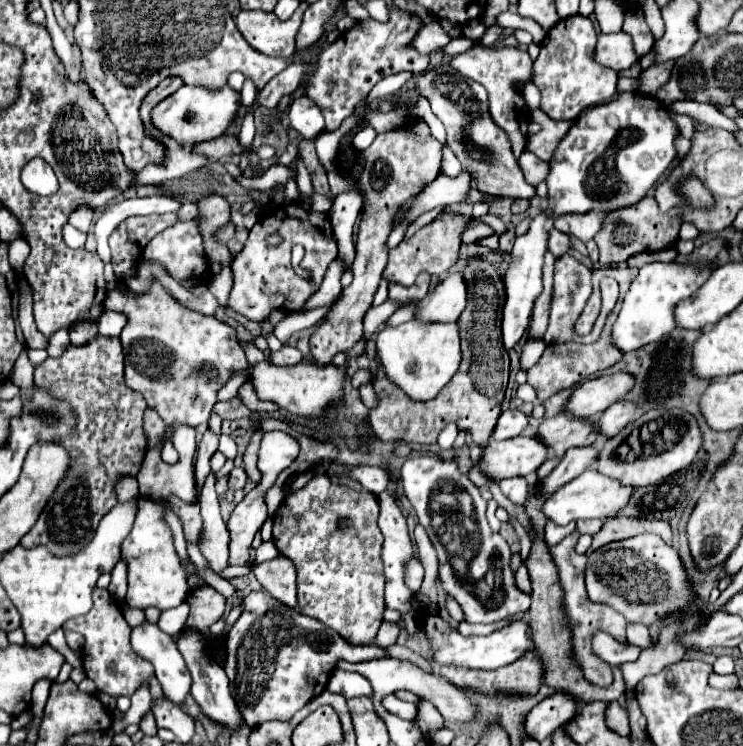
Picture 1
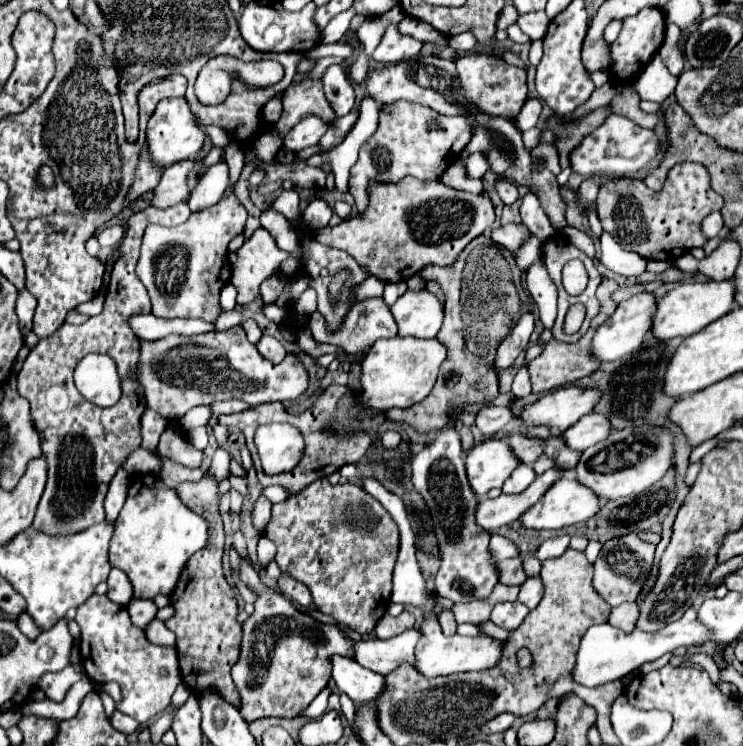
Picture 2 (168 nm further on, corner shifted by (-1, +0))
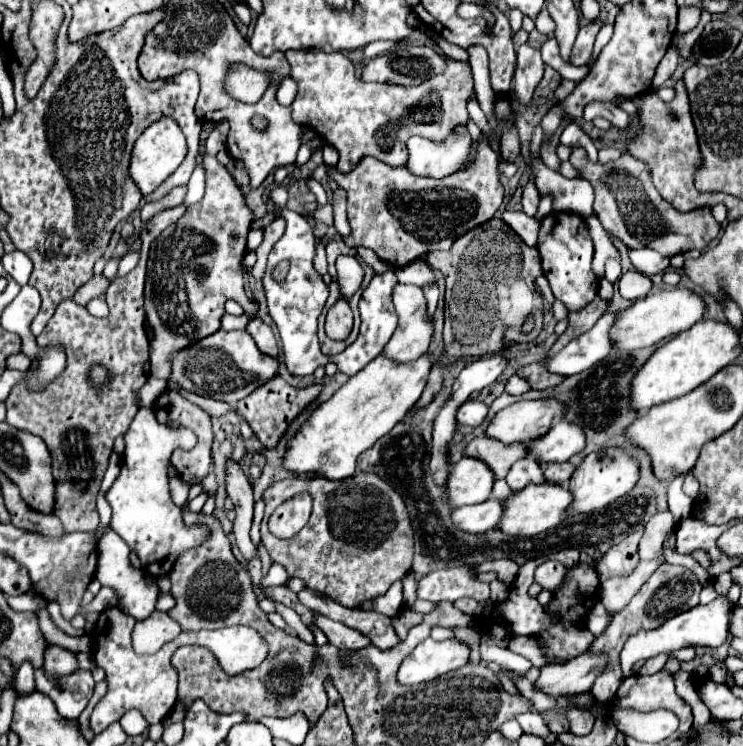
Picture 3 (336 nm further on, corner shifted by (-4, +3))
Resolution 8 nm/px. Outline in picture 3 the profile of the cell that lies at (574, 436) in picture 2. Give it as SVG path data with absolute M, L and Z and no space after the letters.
M558 421L544 437L528 443L528 447L538 463L562 463L584 451L586 433L582 431L582 427L578 427L578 423Z

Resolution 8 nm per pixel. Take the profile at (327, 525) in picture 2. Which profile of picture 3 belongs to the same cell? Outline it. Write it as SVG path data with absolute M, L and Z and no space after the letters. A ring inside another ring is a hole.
M356 473L350 479L330 481L314 479L282 479L266 489L266 513L262 519L262 543L266 545L272 561L300 577L314 591L328 595L344 607L360 609L366 599L378 599L388 587L402 579L412 565L414 533L410 527L406 505L402 497L378 475ZM308 491L314 497L312 515L306 527L290 539L274 537L266 523L272 511L280 505L280 493Z

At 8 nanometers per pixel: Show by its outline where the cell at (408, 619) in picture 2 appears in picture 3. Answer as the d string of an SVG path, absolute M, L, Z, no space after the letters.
M412 609L398 611L398 615L392 617L392 625L394 625L394 631L396 631L398 639L404 641L406 635L408 635L408 629L418 625L420 621L422 621L422 613L418 613L418 611L412 611Z

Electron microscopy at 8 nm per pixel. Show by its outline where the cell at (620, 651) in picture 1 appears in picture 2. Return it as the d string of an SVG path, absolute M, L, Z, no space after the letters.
M693 604L679 622L673 622L657 632L643 632L639 628L635 628L633 632L623 632L623 630L617 630L615 626L611 626L609 622L595 624L585 632L585 636L581 640L571 678L581 686L601 686L601 684L619 680L619 678L635 672L641 664L653 662L659 656L663 656L665 652L671 652L679 646L707 642L707 630L703 630L703 626L699 626L699 622L695 622L695 618L697 618L697 610Z

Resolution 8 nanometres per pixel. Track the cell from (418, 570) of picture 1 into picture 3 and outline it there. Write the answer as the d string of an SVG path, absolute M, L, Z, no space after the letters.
M424 639L418 647L402 661L398 681L402 685L416 685L438 679L440 675L454 671L470 661L470 647L458 639Z

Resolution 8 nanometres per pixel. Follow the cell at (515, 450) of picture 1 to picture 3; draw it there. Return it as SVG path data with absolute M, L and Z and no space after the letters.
M464 457L454 463L446 485L446 497L450 507L474 505L490 499L496 479L488 469L490 467L486 463L480 463L480 459Z

